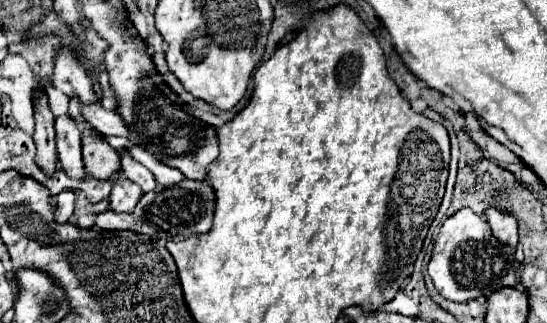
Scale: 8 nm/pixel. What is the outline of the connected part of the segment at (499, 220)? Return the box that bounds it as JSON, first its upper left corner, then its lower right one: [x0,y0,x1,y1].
[486,207,518,249]

